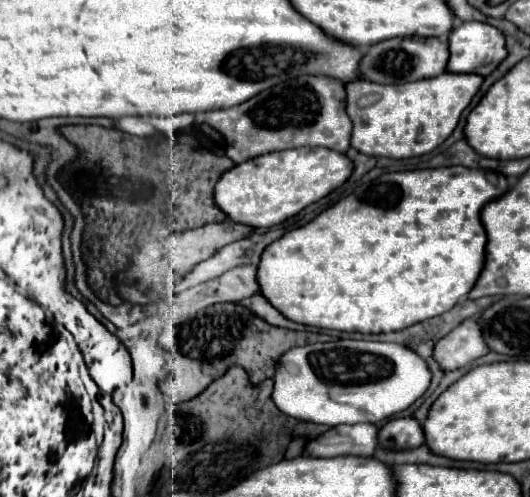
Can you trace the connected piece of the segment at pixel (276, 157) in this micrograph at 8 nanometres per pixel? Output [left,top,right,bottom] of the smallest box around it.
[214,146,352,228]

